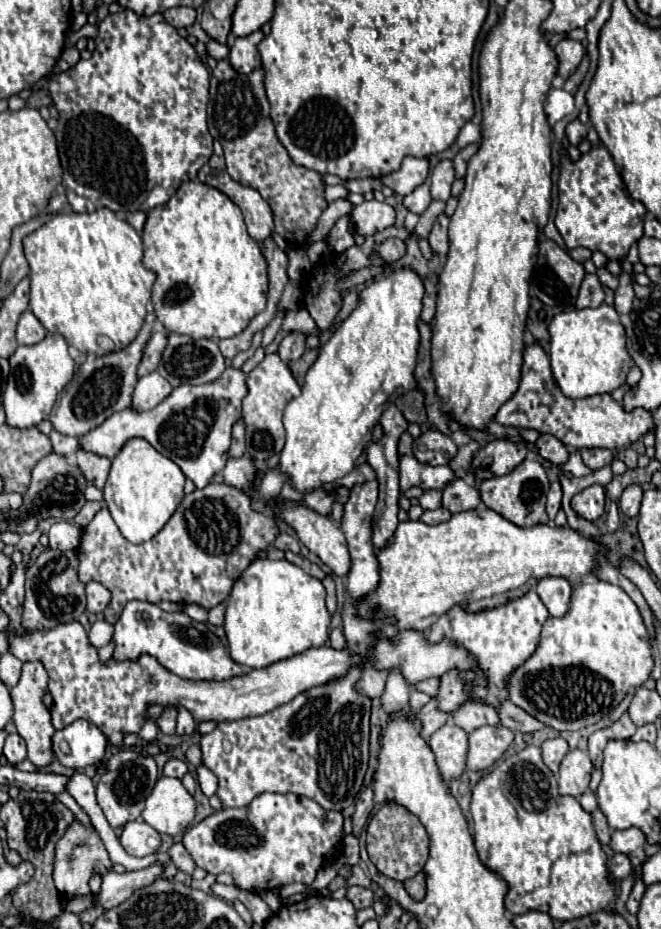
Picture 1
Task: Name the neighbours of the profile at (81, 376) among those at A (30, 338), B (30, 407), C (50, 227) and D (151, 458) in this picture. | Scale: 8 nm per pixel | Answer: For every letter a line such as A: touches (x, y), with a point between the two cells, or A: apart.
A: apart
B: touches (61, 391)
C: touches (124, 346)
D: apart

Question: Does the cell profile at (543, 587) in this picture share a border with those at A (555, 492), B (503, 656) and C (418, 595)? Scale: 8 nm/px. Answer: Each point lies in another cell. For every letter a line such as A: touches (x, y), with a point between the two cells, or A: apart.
A: apart
B: touches (541, 601)
C: touches (555, 576)

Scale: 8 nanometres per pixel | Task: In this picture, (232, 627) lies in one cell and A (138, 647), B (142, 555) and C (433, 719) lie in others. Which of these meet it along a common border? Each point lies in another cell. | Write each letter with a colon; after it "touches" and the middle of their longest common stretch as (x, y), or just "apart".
A: touches (234, 660)
B: touches (238, 578)
C: apart

